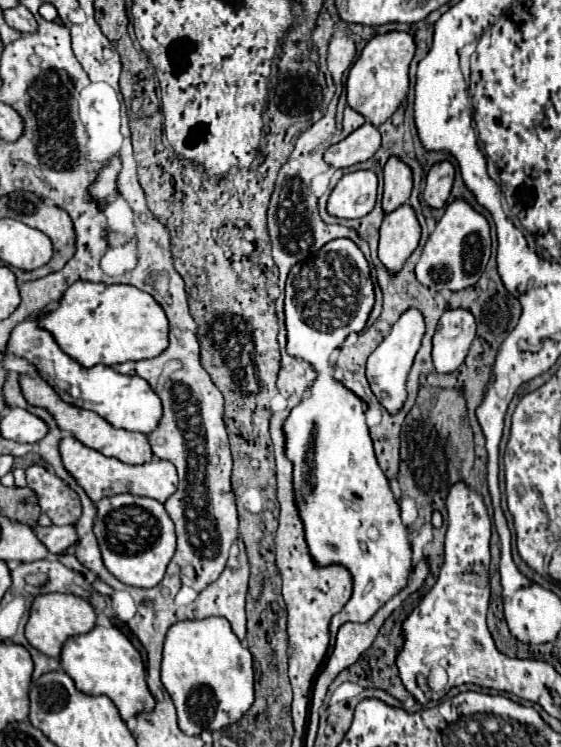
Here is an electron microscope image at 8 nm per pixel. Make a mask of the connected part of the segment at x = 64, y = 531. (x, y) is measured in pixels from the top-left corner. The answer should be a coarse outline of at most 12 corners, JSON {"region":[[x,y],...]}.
{"region":[[73,525],[35,527],[37,539],[61,555],[77,543]]}

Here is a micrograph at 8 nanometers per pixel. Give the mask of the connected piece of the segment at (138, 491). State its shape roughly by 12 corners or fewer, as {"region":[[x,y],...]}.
{"region":[[61,439],[61,461],[91,501],[117,493],[165,503],[173,463],[127,465]]}

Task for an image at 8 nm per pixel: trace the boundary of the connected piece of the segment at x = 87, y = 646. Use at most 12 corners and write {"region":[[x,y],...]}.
{"region":[[117,627],[69,637],[61,667],[123,721],[155,705],[139,651]]}

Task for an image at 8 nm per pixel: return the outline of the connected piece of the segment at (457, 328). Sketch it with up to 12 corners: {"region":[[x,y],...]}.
{"region":[[465,309],[445,311],[433,335],[433,367],[453,373],[475,339]]}

